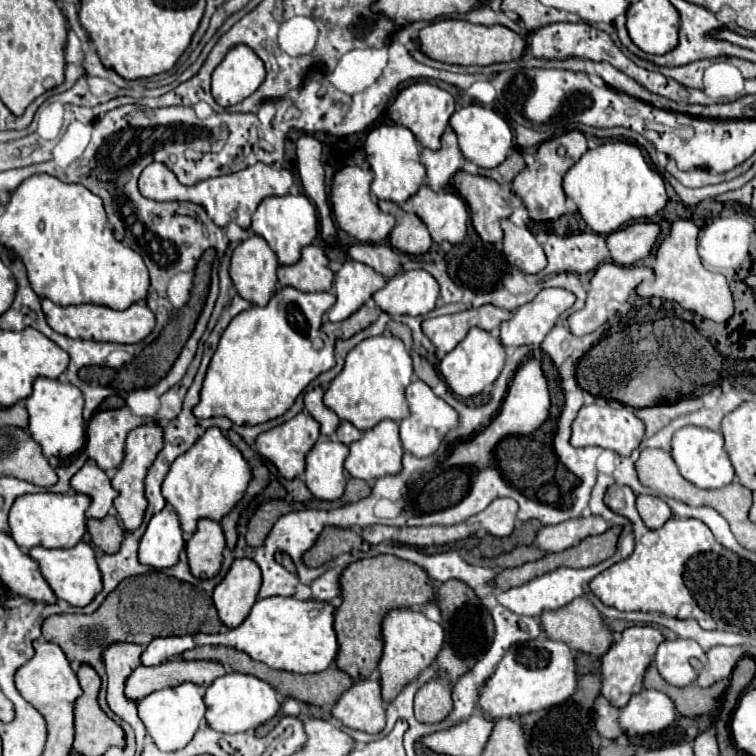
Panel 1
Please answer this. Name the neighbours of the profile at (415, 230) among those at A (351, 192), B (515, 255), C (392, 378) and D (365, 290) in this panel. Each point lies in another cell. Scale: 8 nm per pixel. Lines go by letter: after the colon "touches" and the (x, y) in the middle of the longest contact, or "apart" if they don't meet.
A: touches (390, 214)
B: apart
C: apart
D: apart

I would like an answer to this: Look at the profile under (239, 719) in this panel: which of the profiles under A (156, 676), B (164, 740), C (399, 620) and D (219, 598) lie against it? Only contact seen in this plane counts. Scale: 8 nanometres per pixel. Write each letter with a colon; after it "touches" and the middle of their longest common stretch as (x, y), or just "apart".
A: touches (214, 680)
B: touches (204, 703)
C: apart
D: apart

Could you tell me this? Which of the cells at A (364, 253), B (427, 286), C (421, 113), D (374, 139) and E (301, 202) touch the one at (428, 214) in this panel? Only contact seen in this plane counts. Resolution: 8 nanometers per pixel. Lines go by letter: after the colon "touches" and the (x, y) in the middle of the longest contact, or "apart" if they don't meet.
A: apart
B: apart
C: apart
D: touches (412, 195)
E: apart

